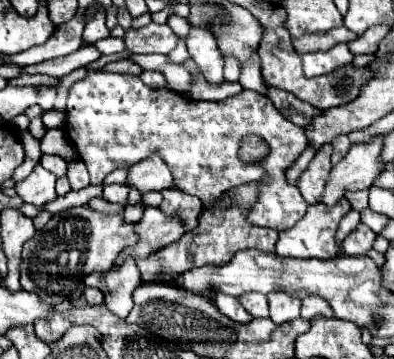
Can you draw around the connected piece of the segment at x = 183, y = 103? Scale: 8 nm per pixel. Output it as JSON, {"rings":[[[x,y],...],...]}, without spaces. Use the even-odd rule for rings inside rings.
{"rings":[[[98,71],[72,85],[66,114],[67,137],[80,149],[92,185],[102,185],[104,177],[118,167],[130,167],[158,153],[168,163],[174,185],[202,199],[206,207],[220,193],[262,179],[262,195],[252,209],[252,223],[286,231],[308,209],[298,187],[288,185],[284,177],[284,171],[306,149],[304,129],[286,121],[266,95],[242,91],[224,101],[190,101],[170,89],[146,87],[136,75]],[[248,135],[258,135],[272,147],[272,153],[260,163],[244,163],[238,155]]]}

